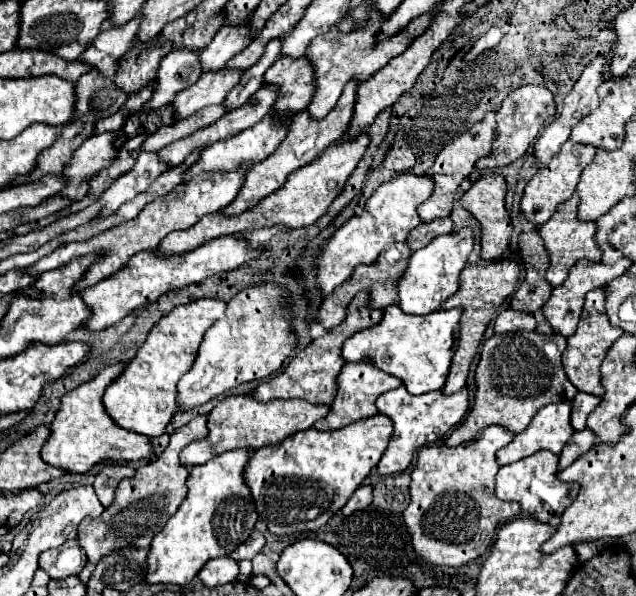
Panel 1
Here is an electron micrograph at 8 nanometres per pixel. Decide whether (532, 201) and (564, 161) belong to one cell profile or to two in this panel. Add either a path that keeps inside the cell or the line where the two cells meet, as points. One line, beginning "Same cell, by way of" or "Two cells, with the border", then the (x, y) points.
Same cell, by way of (546, 187)

